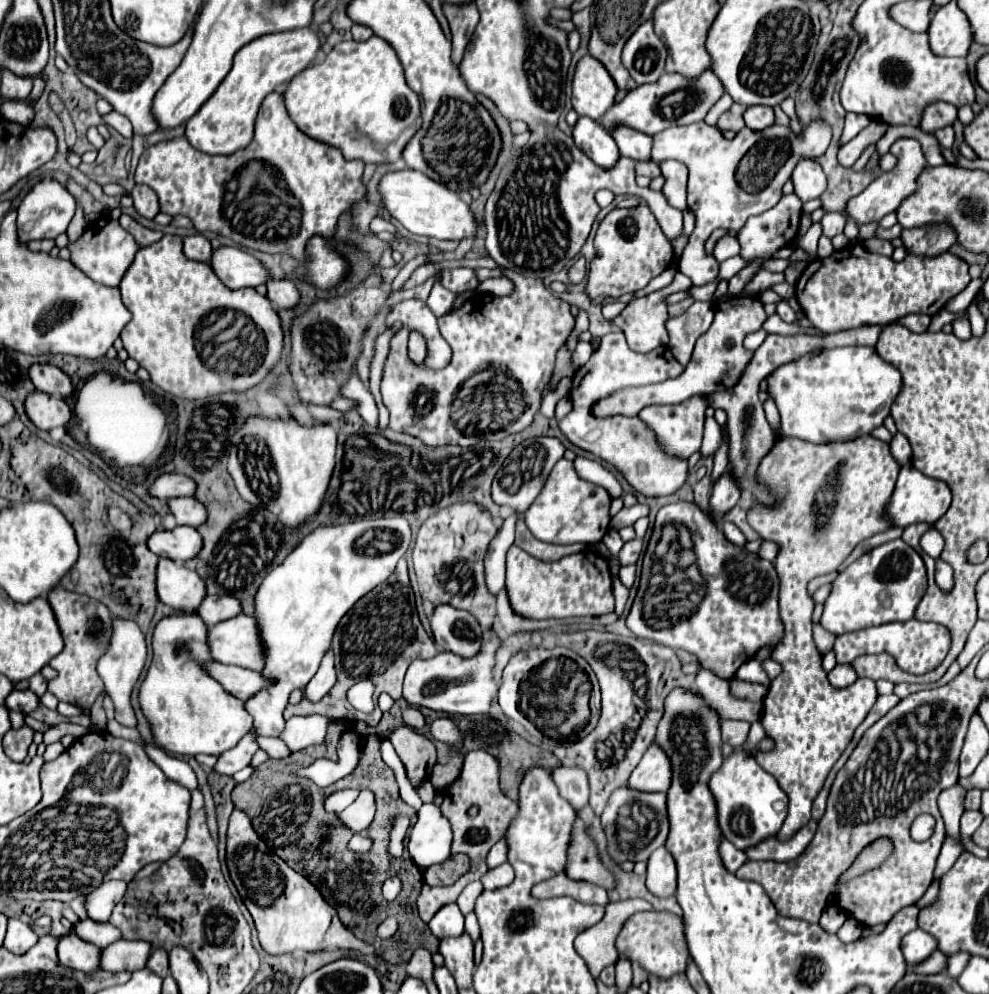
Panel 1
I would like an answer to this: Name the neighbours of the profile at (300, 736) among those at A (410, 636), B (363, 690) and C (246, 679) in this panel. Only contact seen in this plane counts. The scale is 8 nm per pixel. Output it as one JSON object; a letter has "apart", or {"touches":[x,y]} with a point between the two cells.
{"A":{"touches":[314,713]},"B":"apart","C":"apart"}

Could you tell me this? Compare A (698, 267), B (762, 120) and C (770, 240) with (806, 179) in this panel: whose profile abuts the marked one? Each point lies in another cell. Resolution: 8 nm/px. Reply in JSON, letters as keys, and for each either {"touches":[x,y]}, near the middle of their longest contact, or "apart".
{"A":{"touches":[797,163]},"B":"apart","C":{"touches":[798,196]}}

